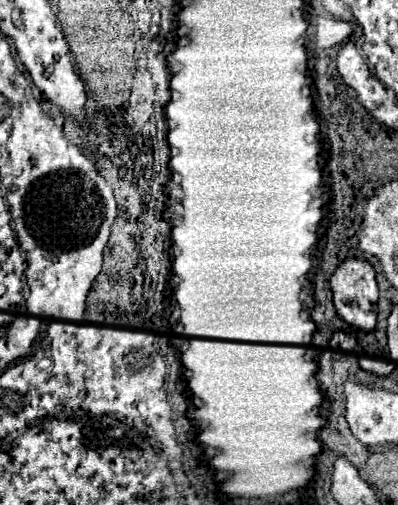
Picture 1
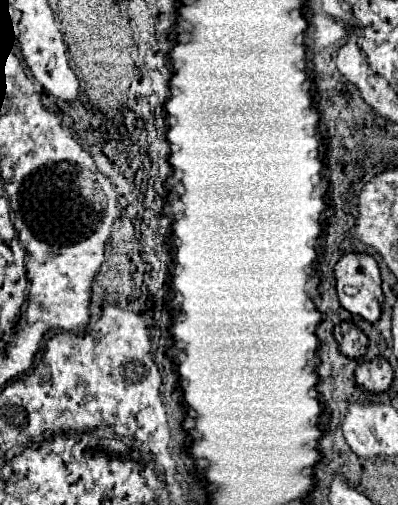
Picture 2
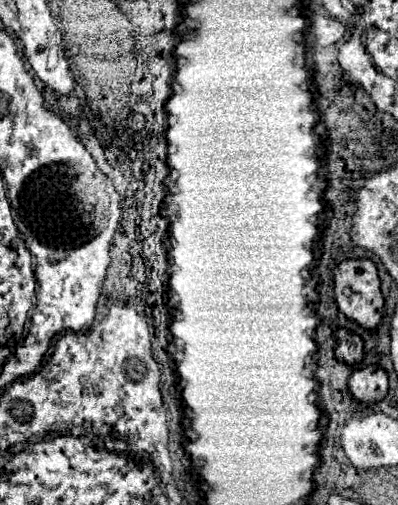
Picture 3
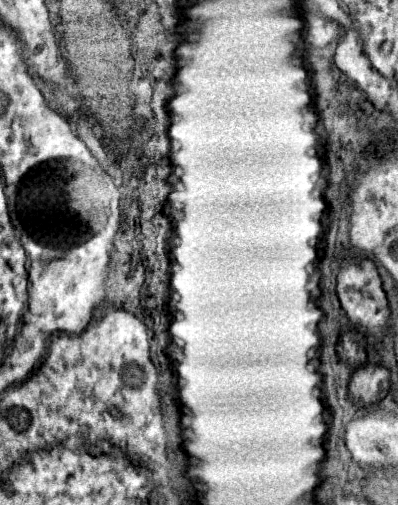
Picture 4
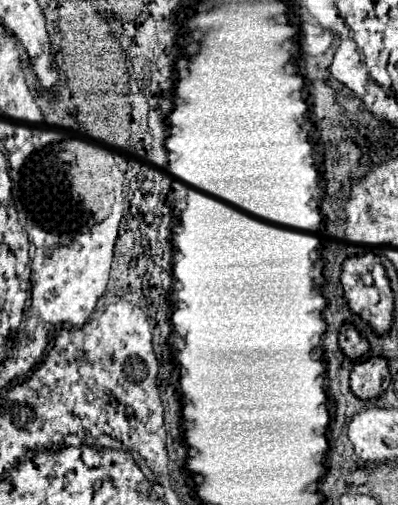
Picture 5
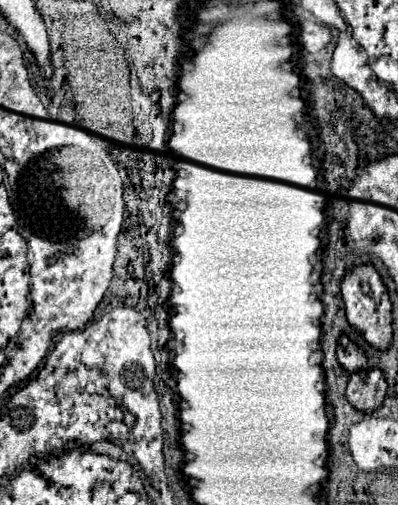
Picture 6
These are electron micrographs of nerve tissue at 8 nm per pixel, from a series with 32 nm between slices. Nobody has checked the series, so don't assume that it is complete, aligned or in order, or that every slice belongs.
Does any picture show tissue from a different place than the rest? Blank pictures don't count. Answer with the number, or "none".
none

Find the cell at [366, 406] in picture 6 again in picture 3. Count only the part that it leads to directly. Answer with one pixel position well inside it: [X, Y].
[370, 384]

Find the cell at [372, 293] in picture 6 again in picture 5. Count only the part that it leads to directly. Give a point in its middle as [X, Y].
[369, 295]

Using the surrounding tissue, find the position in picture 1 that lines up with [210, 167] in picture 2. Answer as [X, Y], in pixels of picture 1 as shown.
[207, 172]

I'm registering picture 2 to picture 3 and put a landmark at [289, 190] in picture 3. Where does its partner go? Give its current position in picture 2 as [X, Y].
[296, 189]

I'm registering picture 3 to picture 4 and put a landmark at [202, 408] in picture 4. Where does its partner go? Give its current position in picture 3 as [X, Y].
[201, 409]

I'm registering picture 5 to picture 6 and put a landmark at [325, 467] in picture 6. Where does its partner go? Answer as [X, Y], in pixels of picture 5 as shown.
[326, 462]

